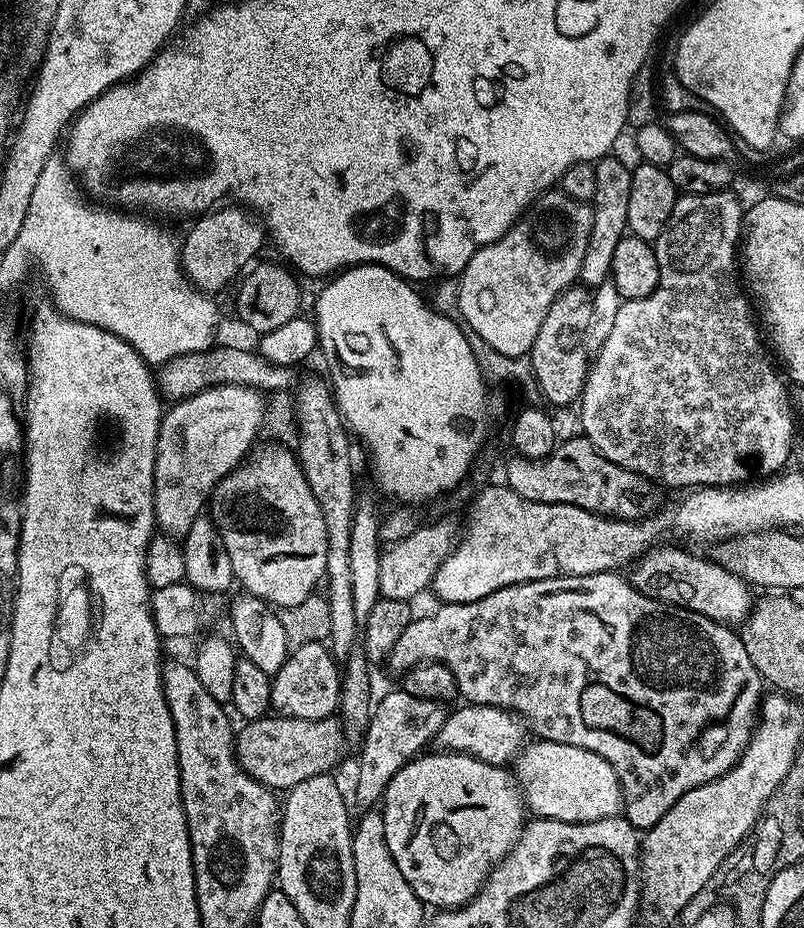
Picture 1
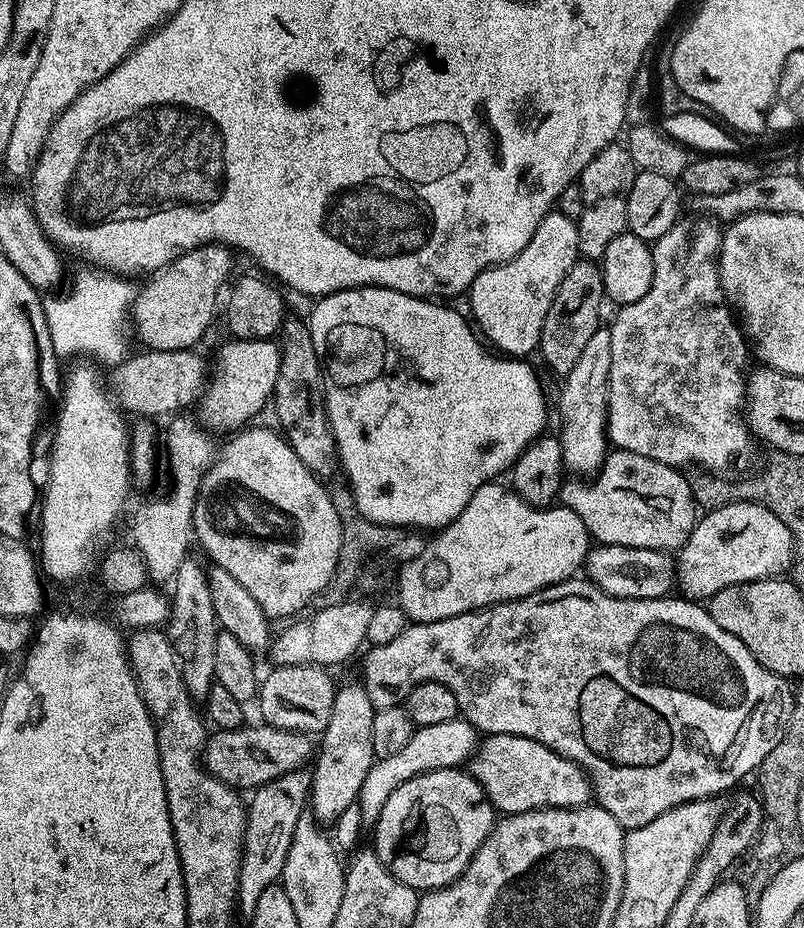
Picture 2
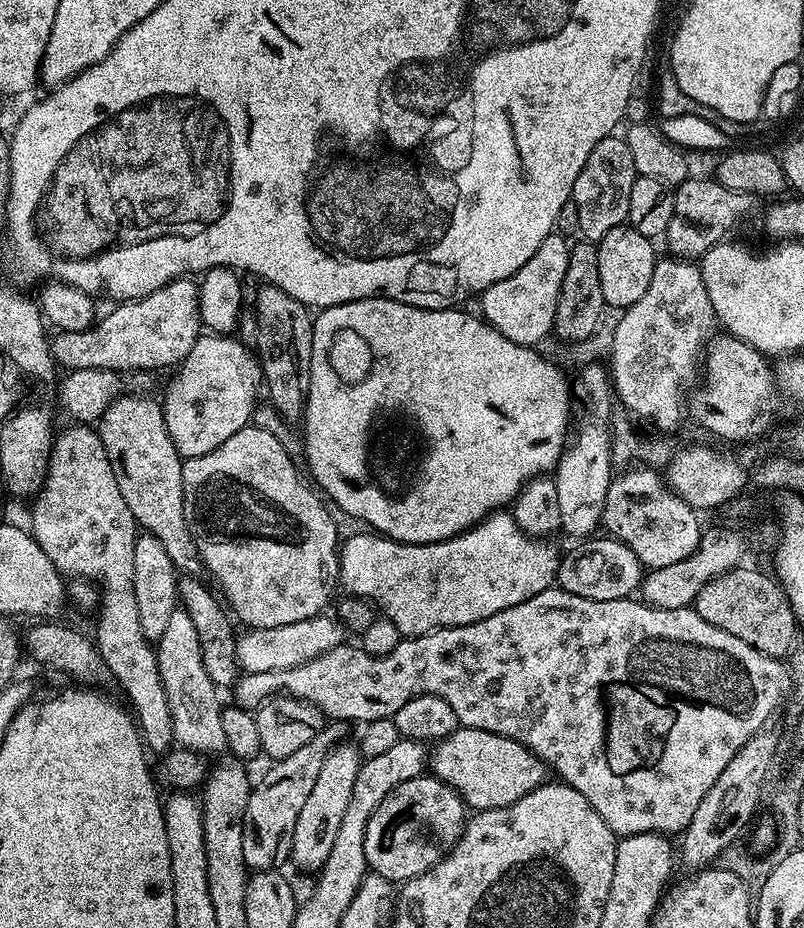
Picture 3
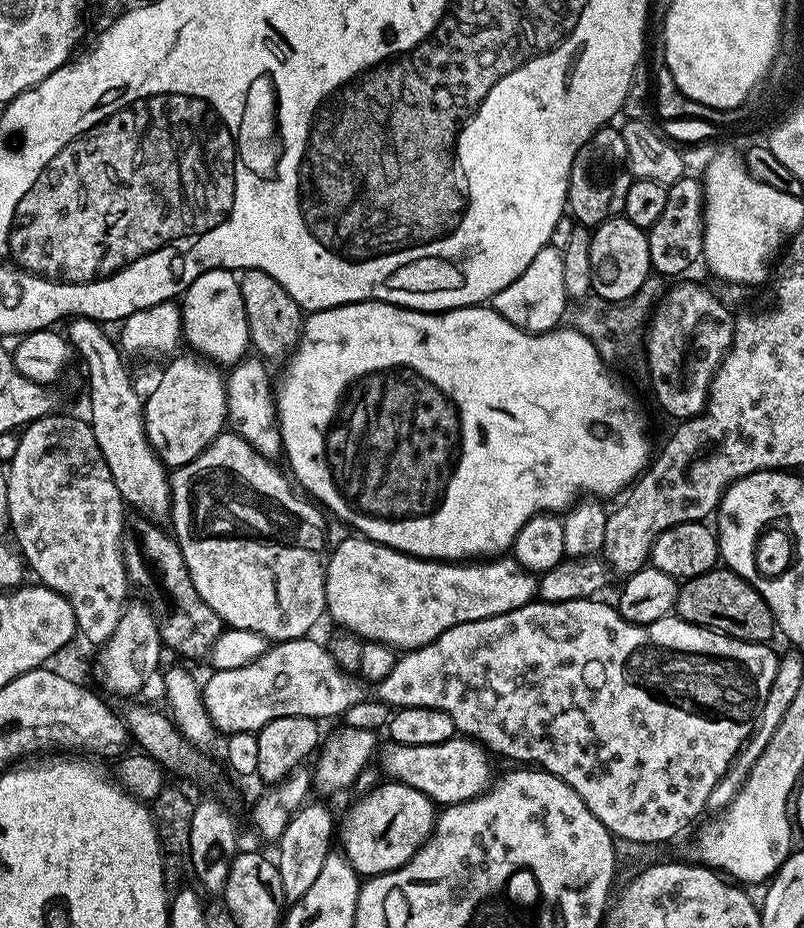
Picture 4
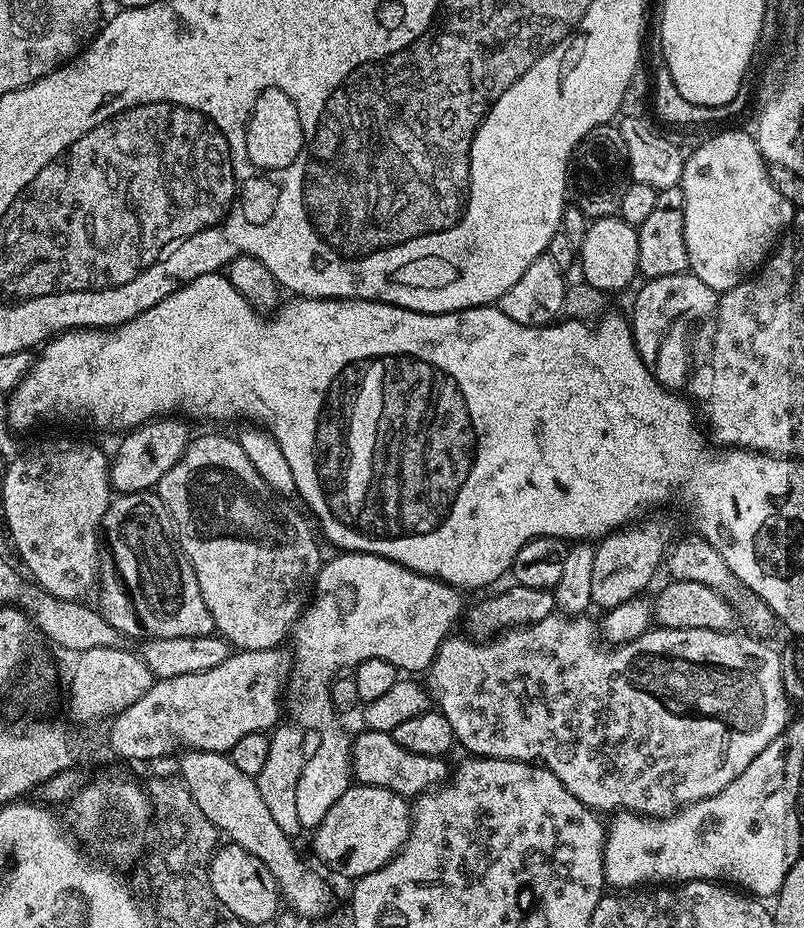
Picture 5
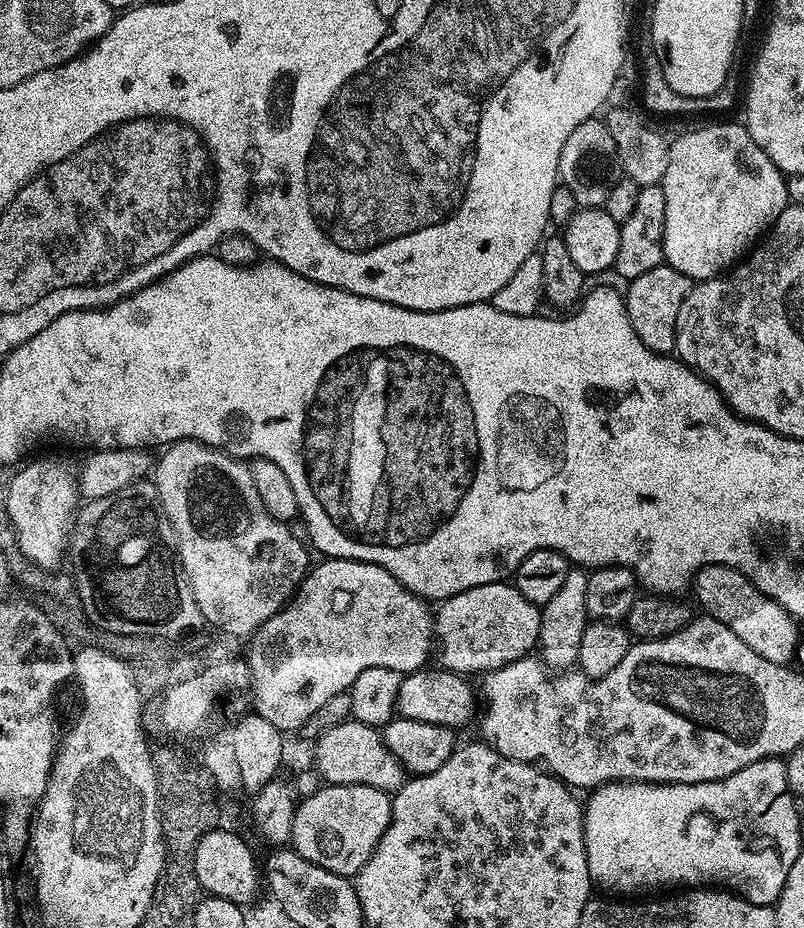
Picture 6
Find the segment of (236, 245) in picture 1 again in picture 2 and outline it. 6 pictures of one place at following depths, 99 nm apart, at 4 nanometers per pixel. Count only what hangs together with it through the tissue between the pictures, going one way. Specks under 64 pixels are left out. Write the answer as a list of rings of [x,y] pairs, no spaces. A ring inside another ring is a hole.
[[[203,244],[200,248],[181,252],[168,267],[155,273],[149,279],[152,281],[139,289],[132,305],[130,320],[134,325],[135,339],[137,336],[148,350],[195,349],[204,331],[212,324],[220,287],[229,283],[232,256],[233,249],[223,244]]]

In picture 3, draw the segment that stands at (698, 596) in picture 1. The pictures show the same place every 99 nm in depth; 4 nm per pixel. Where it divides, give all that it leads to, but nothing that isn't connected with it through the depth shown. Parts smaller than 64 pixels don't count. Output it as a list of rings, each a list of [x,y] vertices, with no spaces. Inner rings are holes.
[[[607,534],[601,540],[589,538],[577,543],[576,548],[566,551],[559,557],[555,583],[570,594],[578,594],[582,598],[590,598],[598,602],[629,599],[644,581],[646,569],[643,562],[634,554],[630,546]]]

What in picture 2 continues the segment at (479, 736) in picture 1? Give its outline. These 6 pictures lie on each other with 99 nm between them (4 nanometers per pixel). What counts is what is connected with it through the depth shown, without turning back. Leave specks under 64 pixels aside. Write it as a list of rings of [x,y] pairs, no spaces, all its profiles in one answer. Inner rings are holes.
[[[457,718],[450,722],[434,722],[434,726],[417,727],[404,747],[388,757],[377,759],[366,774],[354,805],[360,812],[361,825],[375,825],[382,814],[382,806],[386,806],[386,798],[390,798],[390,794],[394,794],[402,782],[410,782],[410,778],[421,776],[424,772],[461,767],[471,761],[477,747],[478,731],[469,720]]]

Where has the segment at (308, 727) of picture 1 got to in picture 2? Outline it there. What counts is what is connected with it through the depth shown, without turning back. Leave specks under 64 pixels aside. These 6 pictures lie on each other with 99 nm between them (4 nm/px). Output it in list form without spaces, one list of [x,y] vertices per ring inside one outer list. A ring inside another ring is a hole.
[[[265,724],[241,725],[238,728],[219,729],[204,747],[202,763],[212,776],[238,790],[254,790],[284,773],[299,771],[314,752],[311,737],[305,733],[286,731]]]

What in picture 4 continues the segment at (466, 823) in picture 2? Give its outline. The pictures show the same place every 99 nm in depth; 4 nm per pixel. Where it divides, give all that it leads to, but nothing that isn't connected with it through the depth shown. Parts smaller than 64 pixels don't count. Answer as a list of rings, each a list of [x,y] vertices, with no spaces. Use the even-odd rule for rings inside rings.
[[[380,782],[359,799],[344,824],[342,851],[361,877],[371,878],[398,870],[432,837],[438,808],[422,790],[395,782]]]

